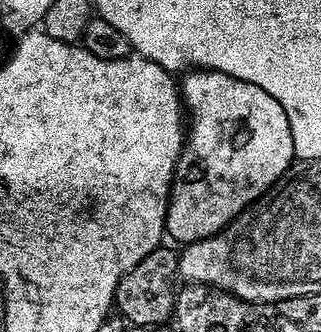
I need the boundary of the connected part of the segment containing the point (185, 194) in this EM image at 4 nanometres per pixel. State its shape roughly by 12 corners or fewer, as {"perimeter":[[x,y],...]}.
{"perimeter":[[214,69],[180,78],[168,240],[230,225],[295,158],[287,109]]}

